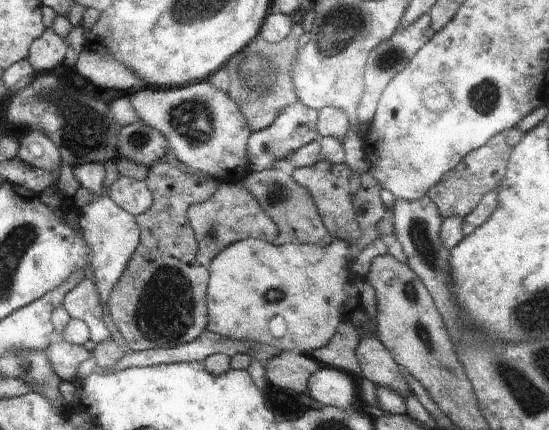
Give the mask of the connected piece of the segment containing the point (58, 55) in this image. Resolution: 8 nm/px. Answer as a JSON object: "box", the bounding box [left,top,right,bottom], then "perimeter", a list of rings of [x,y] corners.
{"box":[27,28,66,74],"perimeter":[[[49,28],[45,29],[45,32],[31,43],[27,60],[35,73],[43,74],[53,70],[59,64],[64,64],[66,52],[65,40]]]}

